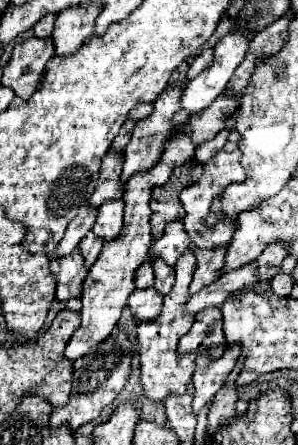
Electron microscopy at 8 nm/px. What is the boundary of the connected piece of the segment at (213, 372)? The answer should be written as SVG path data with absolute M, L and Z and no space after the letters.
M227 347L225 353L219 359L209 357L207 353L197 357L197 369L193 375L193 387L195 387L195 399L193 399L193 411L197 413L207 401L215 397L215 393L223 387L223 381L233 371L239 357L239 347Z

